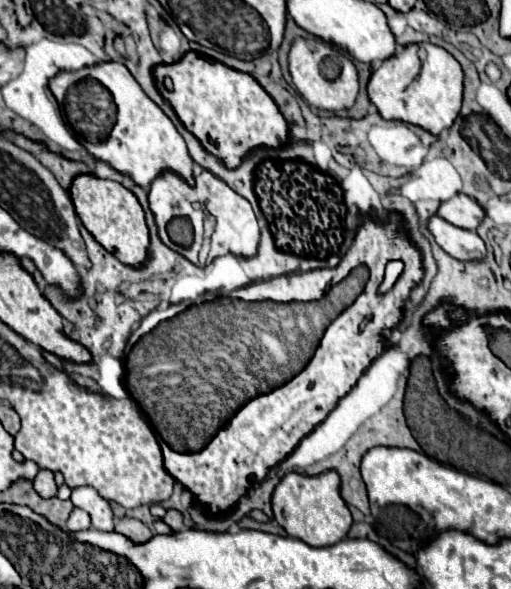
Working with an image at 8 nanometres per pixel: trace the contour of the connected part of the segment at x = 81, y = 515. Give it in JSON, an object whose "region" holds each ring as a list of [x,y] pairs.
{"region":[[[74,509],[72,515],[70,515],[70,519],[68,519],[68,523],[66,523],[66,527],[72,533],[88,529],[90,527],[90,515],[86,511],[82,511],[82,509]]]}

